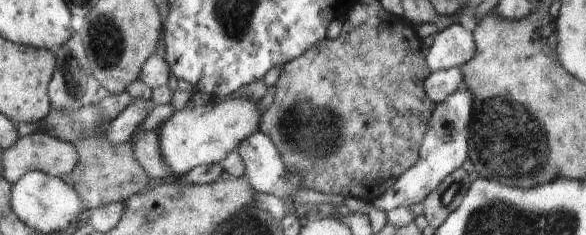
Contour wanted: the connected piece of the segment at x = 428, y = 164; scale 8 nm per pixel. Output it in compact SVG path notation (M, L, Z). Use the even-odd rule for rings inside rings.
M467 87L455 91L436 104L436 111L433 111L432 118L428 121L428 131L419 150L419 161L398 179L392 189L373 202L374 208L387 212L397 207L410 207L423 202L445 177L455 169L462 168L462 163L470 157L468 138L472 104L473 97Z

